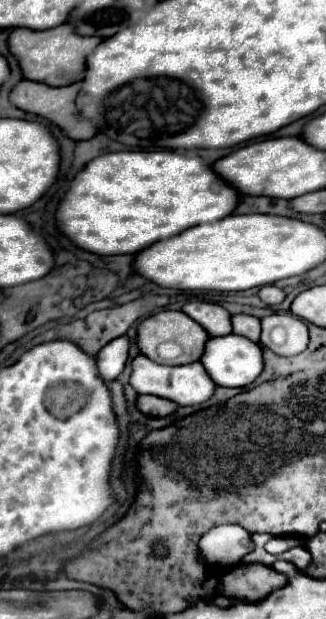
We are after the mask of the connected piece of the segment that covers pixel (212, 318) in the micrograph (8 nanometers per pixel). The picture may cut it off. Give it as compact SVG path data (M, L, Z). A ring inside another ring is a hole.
M192 300L192 302L184 304L182 312L186 312L192 320L196 320L210 336L224 336L224 334L232 332L230 314L218 304Z

